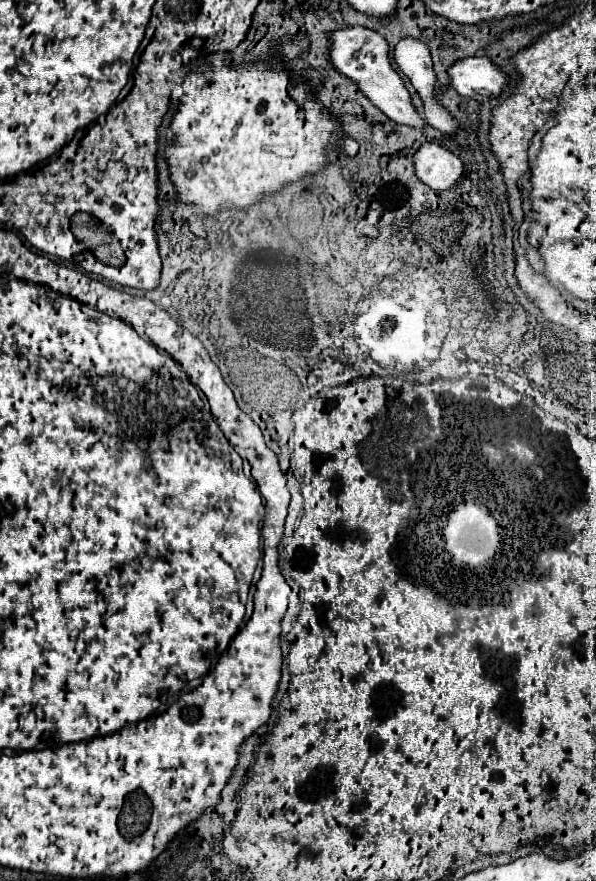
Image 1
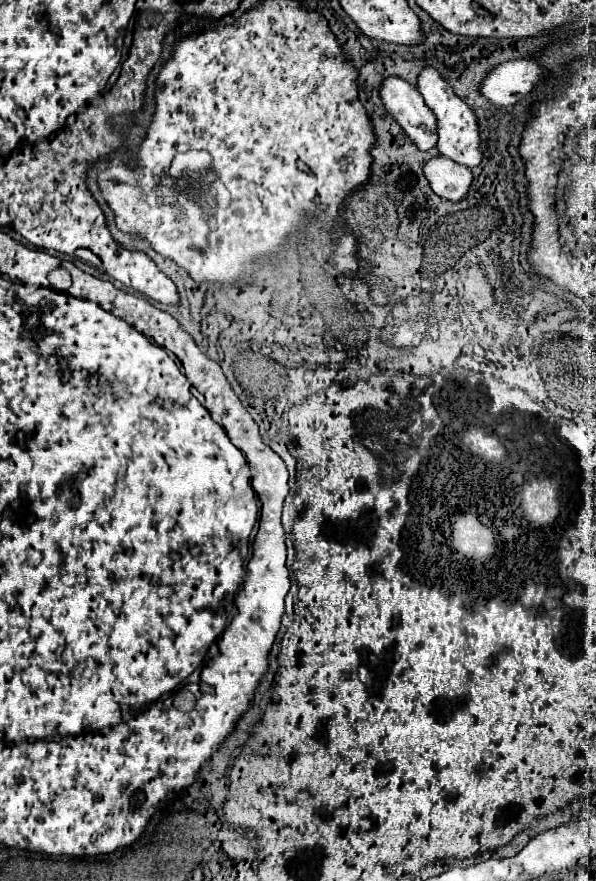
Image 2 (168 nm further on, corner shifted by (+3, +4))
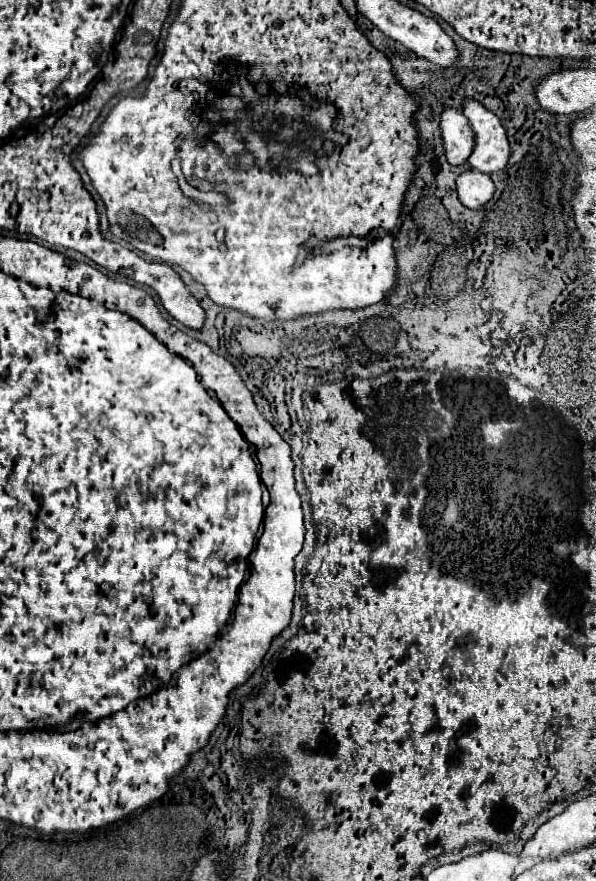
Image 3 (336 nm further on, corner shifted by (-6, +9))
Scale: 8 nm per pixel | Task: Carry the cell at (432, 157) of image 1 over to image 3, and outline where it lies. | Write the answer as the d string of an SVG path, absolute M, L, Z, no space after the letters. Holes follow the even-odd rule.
M477 169L463 171L455 179L455 185L457 185L459 201L469 209L483 207L493 197L493 191L495 191L495 185L493 185L491 177L477 171Z

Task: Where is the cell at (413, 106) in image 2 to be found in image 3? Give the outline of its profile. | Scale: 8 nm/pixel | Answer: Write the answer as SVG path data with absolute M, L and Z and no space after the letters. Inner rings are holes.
M443 107L439 129L447 161L453 165L463 165L471 153L471 127L467 127L467 119L463 119L461 111Z

